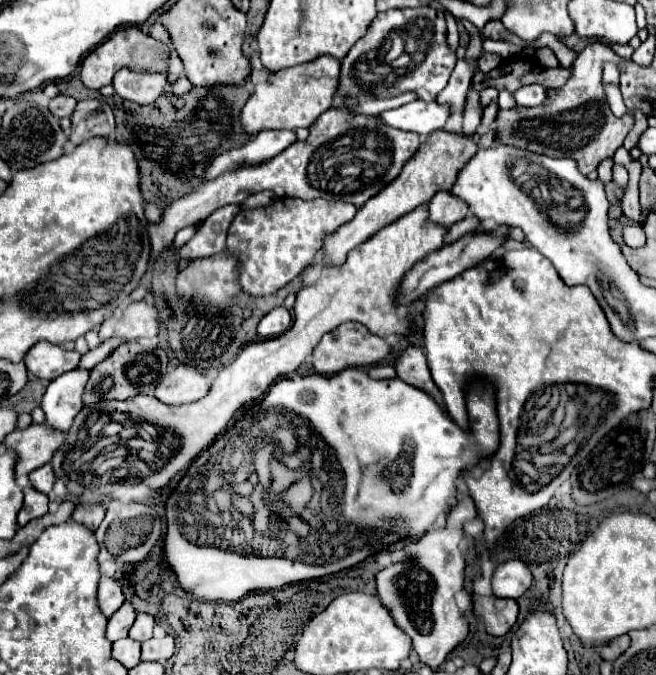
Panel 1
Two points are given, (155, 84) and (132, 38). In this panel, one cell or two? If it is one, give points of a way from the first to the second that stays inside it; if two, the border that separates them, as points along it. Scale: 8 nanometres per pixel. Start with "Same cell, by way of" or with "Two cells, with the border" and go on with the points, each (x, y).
Two cells, with the border (112, 84), (112, 80), (115, 76), (115, 73), (124, 68), (130, 69), (134, 72), (147, 72), (152, 74), (160, 73), (167, 76)

